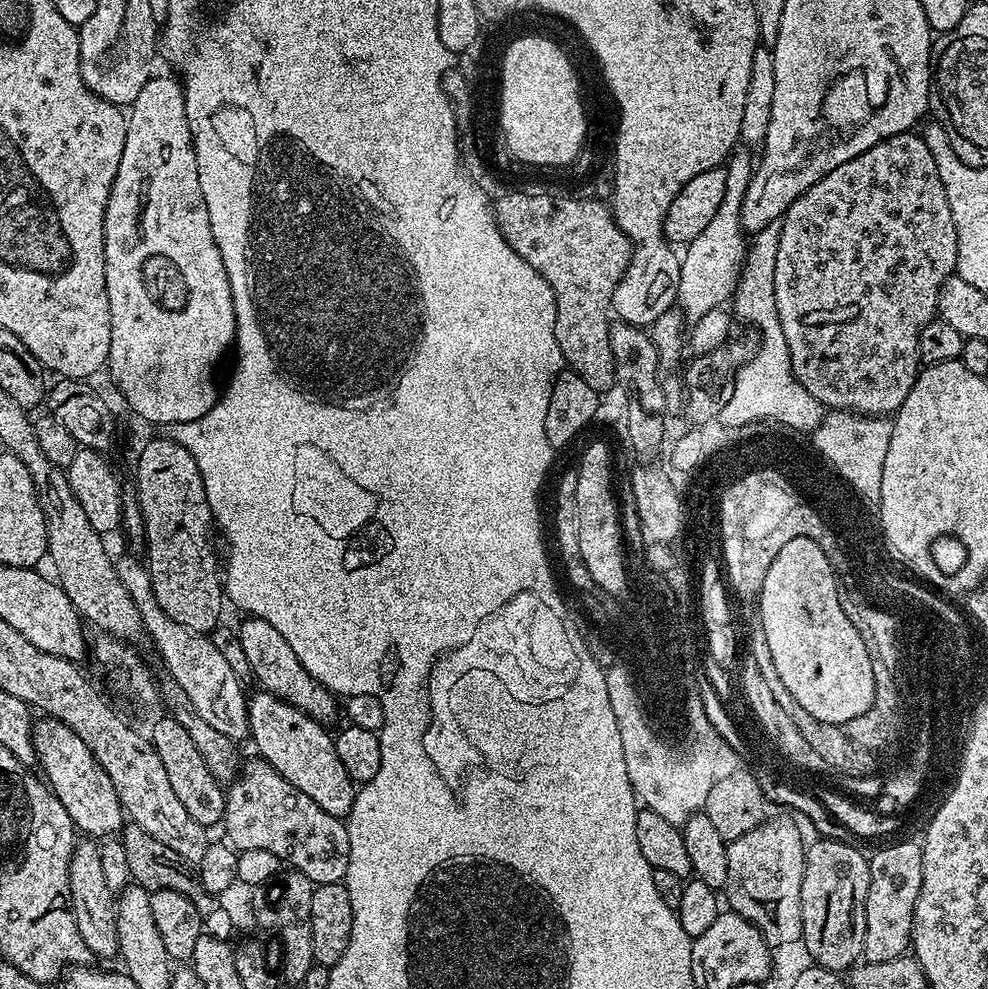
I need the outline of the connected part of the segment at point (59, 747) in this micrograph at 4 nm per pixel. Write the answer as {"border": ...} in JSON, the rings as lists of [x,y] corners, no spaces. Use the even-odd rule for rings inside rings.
{"border":[[[40,718],[33,723],[32,745],[43,779],[58,802],[66,806],[66,814],[70,814],[73,825],[88,838],[115,837],[126,823],[126,813],[120,807],[120,799],[114,790],[114,782],[110,782],[110,774],[102,770],[90,746],[86,746],[86,742],[82,742],[82,738],[78,738],[70,726],[51,718]]]}

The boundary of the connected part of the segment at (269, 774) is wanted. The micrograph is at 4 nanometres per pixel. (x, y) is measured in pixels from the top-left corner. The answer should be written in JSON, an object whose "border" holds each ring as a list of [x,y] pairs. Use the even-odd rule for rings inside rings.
{"border":[[[253,758],[226,788],[222,829],[237,853],[270,850],[285,865],[306,874],[313,885],[341,883],[350,862],[348,825],[339,816],[326,814],[318,802],[310,802],[274,766]]]}

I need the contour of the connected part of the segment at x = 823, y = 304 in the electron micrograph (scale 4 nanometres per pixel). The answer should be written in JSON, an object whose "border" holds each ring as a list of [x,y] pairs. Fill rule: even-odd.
{"border":[[[915,131],[894,134],[888,140],[880,140],[870,150],[842,162],[838,170],[830,170],[814,186],[807,188],[784,211],[779,221],[778,263],[774,265],[774,302],[778,302],[778,322],[782,322],[782,334],[786,334],[786,346],[790,346],[790,362],[798,382],[814,394],[824,408],[840,409],[868,417],[887,417],[895,414],[906,402],[906,394],[914,386],[920,374],[922,361],[918,350],[918,338],[931,320],[937,319],[938,294],[948,277],[956,271],[958,258],[958,230],[954,230],[954,214],[950,214],[950,198],[946,198],[946,186],[938,178],[938,166],[934,166],[934,154],[926,147],[923,135]]]}

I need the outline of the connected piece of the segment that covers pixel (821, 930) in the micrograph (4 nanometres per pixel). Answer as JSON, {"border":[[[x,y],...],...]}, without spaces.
{"border":[[[816,838],[807,845],[804,854],[804,873],[802,874],[802,930],[804,935],[802,937],[802,945],[813,956],[811,958],[817,965],[824,968],[829,968],[830,971],[836,973],[843,973],[845,970],[853,967],[864,955],[864,943],[866,942],[866,894],[870,886],[870,870],[868,869],[869,857],[863,856],[858,849],[855,848],[855,843],[849,842],[843,844],[837,840],[826,840],[823,838]]]}

